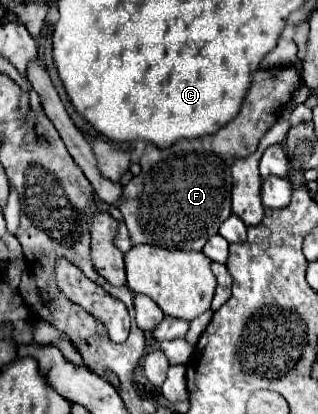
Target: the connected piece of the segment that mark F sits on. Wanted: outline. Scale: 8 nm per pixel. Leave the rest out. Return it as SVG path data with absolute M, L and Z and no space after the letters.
M293 67L259 69L243 99L241 111L215 135L199 139L181 139L167 149L147 143L141 157L141 173L125 187L119 211L129 229L133 245L155 245L163 249L201 251L219 223L231 215L231 163L255 151L263 133L281 115L291 93L299 87L301 75Z

